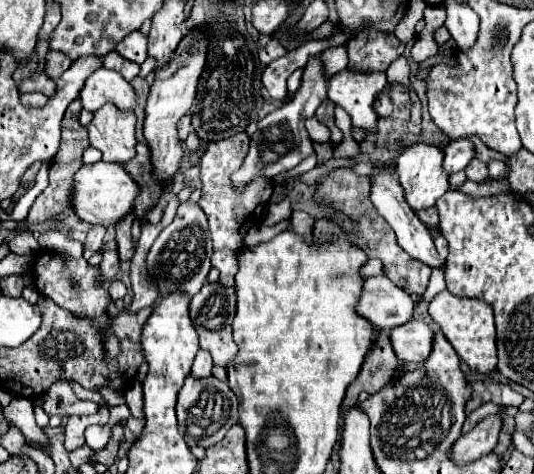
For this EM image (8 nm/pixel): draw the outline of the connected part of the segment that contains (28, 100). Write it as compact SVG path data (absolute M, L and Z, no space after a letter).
M33 92L33 94L19 94L19 100L21 100L23 106L33 106L35 108L35 106L45 104L47 96L41 94L41 92Z

